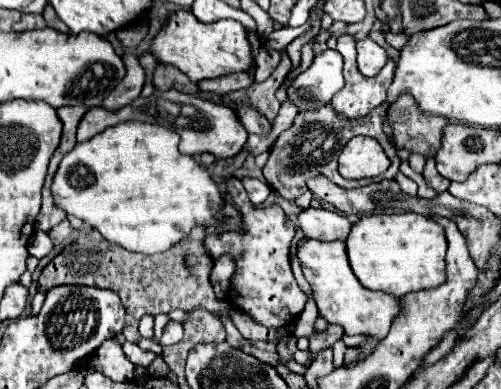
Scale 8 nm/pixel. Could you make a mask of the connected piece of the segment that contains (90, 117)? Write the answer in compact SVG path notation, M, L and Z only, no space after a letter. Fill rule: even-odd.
M154 91L150 97L136 97L130 105L108 111L104 107L90 107L78 125L78 141L86 141L94 137L96 133L104 131L110 125L122 123L122 121L142 121L142 123L154 123L166 129L172 129L180 135L180 153L196 157L202 153L210 153L216 159L228 159L242 151L248 133L244 131L244 125L238 119L238 113L232 107L218 105L206 99L198 99L194 95L184 95L180 91Z

